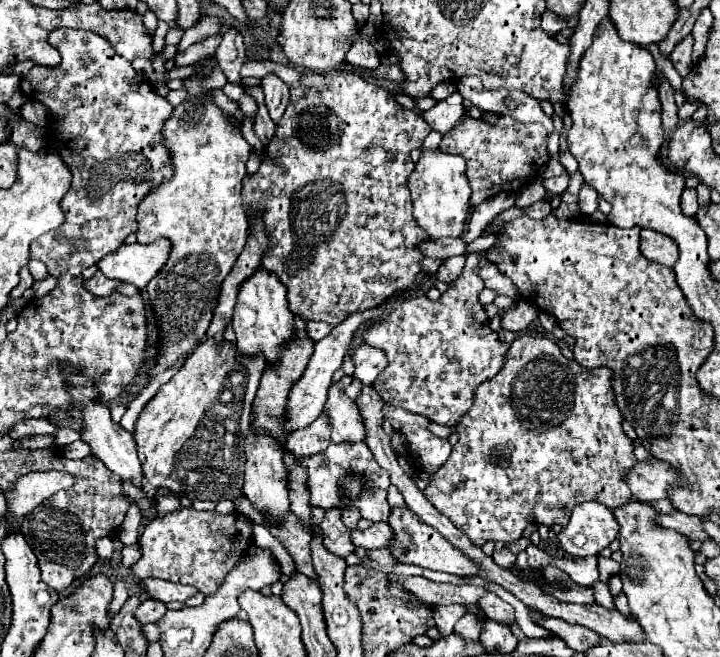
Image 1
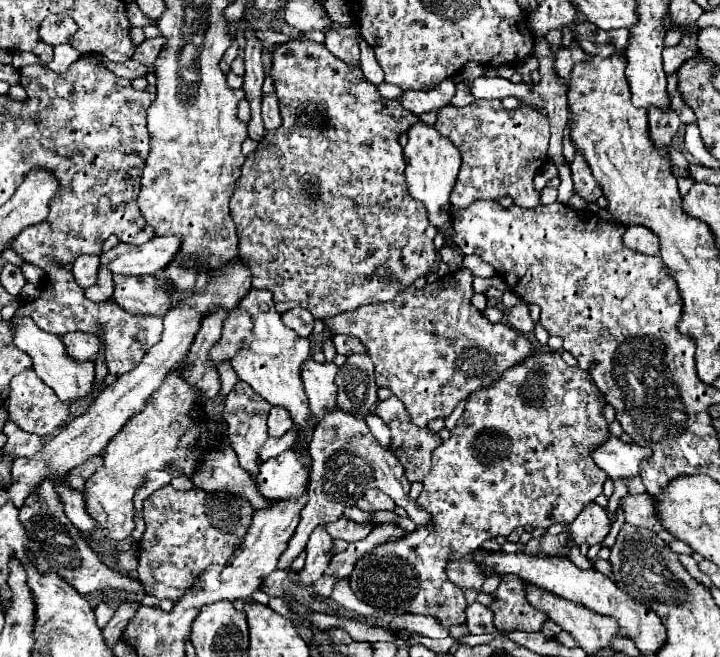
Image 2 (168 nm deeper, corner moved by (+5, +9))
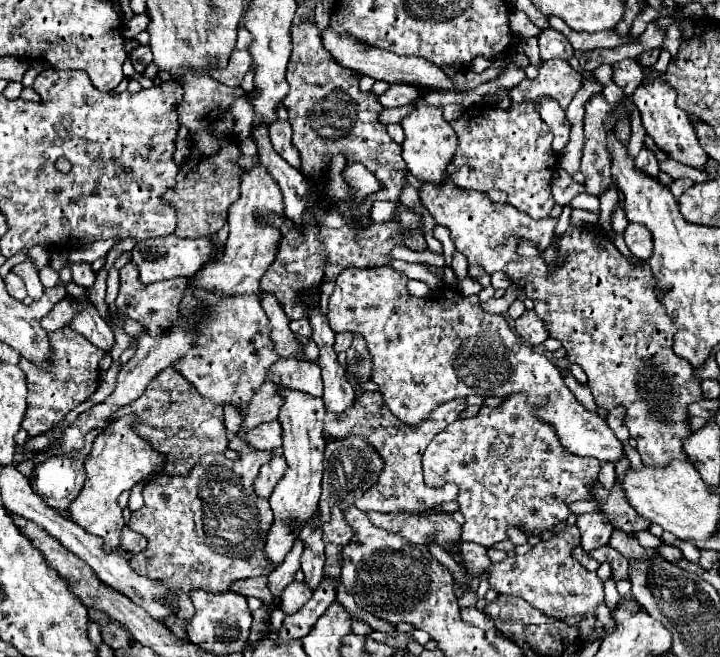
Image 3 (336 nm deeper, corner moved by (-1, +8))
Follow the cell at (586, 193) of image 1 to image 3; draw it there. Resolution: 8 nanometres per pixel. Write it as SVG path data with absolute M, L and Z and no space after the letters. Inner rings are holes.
M596 94L586 104L584 114L584 150L580 172L586 176L586 192L592 196L602 196L610 186L610 154L606 154L606 132L602 130L602 114L610 106L602 94Z

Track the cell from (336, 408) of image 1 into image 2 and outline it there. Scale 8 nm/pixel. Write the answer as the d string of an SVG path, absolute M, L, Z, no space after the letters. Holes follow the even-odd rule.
M314 359L304 361L300 367L300 377L316 419L322 419L326 409L336 405L336 371L338 367L334 363L316 363Z

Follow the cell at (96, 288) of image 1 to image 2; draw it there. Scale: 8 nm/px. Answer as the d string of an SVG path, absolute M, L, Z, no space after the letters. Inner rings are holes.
M80 255L74 263L72 263L72 275L76 279L76 283L82 289L88 289L96 283L96 275L98 275L98 257L96 255Z

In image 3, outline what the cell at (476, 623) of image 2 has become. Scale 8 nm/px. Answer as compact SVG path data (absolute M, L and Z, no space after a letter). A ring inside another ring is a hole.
M462 608L462 620L464 620L464 622L470 622L470 624L474 624L474 626L478 626L478 628L482 628L484 632L490 630L490 628L494 628L494 620L488 618L488 616L486 616L482 610L478 610L478 608Z

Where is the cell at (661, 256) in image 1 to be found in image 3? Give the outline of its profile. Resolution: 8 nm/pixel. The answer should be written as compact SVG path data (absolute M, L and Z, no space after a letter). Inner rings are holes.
M628 224L628 228L624 230L624 240L626 240L626 246L630 248L630 252L636 258L648 260L652 256L654 240L652 240L650 230L646 230L646 226L642 226L642 224Z

